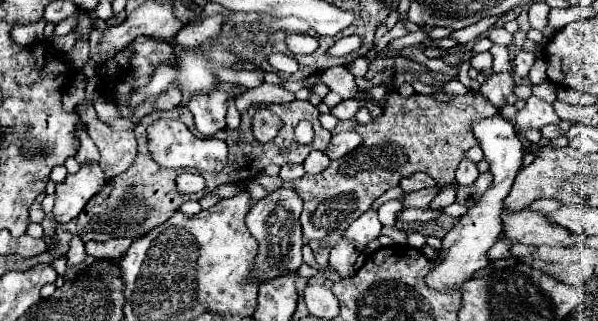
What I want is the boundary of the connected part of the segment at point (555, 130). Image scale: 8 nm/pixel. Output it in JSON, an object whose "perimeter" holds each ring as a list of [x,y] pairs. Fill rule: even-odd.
{"perimeter":[[[562,121],[560,125],[546,125],[546,127],[542,127],[542,129],[540,129],[540,133],[542,133],[542,137],[544,137],[544,139],[548,139],[548,141],[550,141],[550,139],[560,137],[568,127],[570,127],[570,125],[568,125],[568,121]]]}

